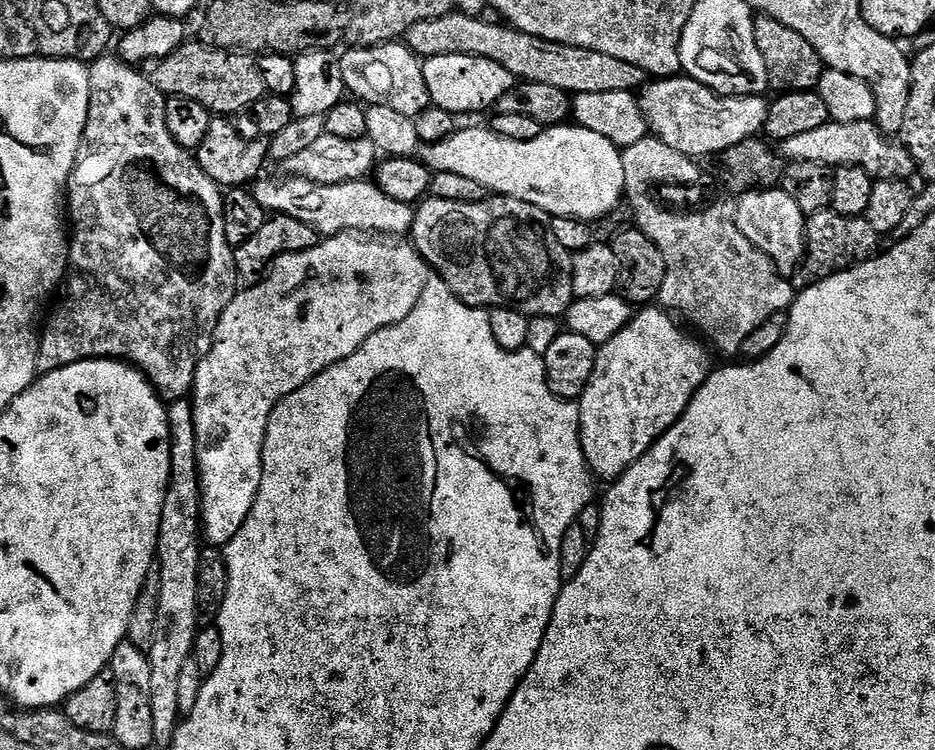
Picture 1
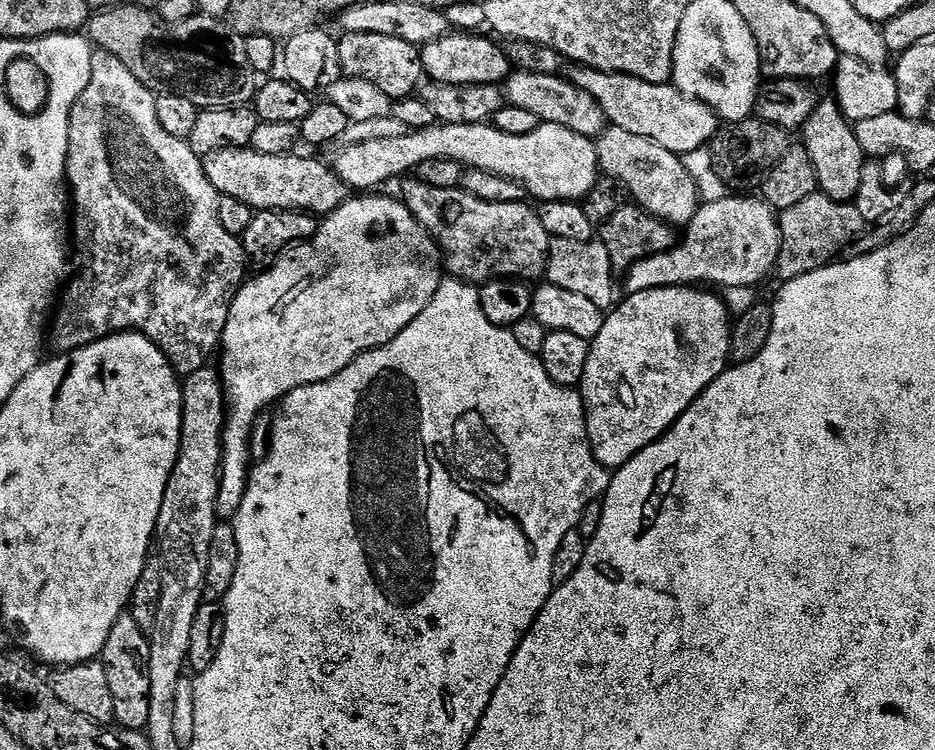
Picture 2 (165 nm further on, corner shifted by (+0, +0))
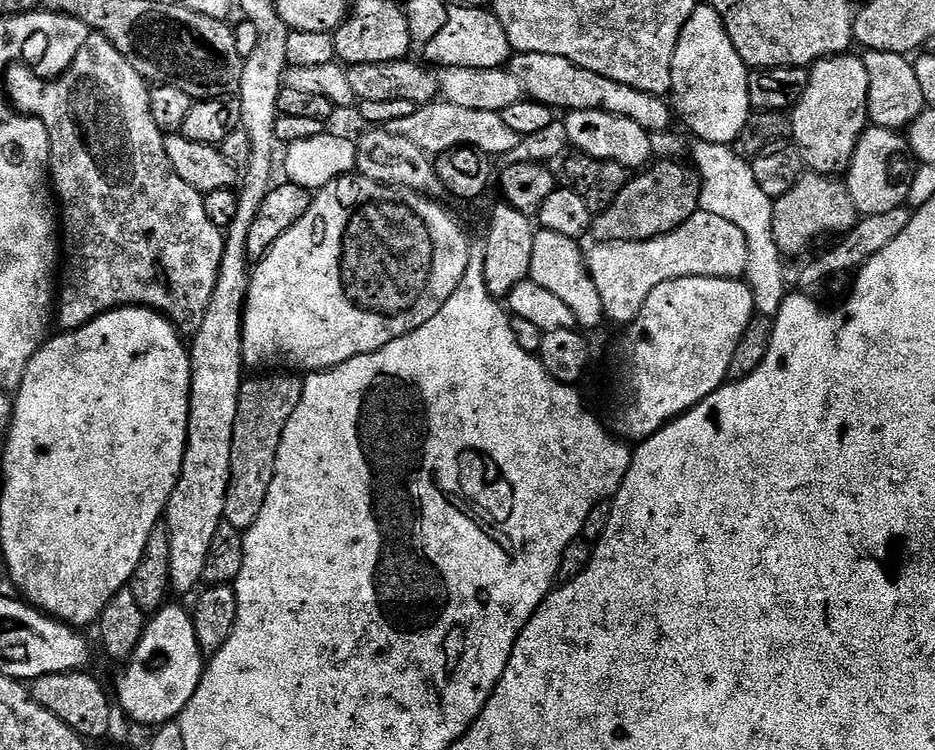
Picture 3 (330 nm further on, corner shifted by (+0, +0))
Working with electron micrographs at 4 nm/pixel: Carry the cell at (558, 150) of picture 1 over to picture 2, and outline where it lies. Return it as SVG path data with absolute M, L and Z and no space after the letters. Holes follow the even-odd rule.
M437 122L430 128L409 130L400 138L360 142L341 147L338 152L340 153L336 156L334 171L344 184L354 190L379 189L376 188L379 184L384 184L387 180L399 181L415 173L416 167L422 162L434 158L456 160L468 168L486 170L490 174L510 178L522 185L529 197L537 196L537 201L540 202L583 201L602 176L595 143L585 133L543 122L530 134L521 136L506 134L491 123L454 126Z

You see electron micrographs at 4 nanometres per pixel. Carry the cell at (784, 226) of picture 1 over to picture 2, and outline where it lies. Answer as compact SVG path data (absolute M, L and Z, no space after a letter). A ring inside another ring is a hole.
M728 194L722 200L710 200L699 205L696 211L696 216L692 219L692 223L687 225L688 232L677 243L676 247L670 249L668 252L659 252L654 256L648 256L644 260L638 260L635 264L627 269L628 277L624 280L623 291L631 294L634 292L645 292L646 290L654 290L655 288L683 288L685 286L712 286L708 284L725 284L728 288L744 288L747 284L756 284L763 278L767 272L771 273L776 267L776 259L780 253L780 221L777 213L774 211L771 204L763 198L757 198L752 194Z

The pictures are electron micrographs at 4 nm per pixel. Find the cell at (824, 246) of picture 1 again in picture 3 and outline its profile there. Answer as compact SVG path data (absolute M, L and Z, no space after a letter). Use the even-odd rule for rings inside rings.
M805 171L772 202L772 237L781 257L800 256L823 236L839 238L856 224L858 213L845 181Z

